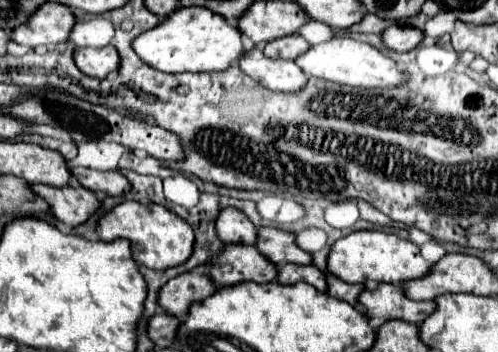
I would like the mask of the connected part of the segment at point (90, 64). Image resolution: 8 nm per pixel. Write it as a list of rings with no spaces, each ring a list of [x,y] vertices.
[[[107,45],[103,49],[83,47],[75,49],[75,63],[81,67],[81,71],[95,79],[105,79],[109,73],[119,71],[119,53],[113,45]]]

